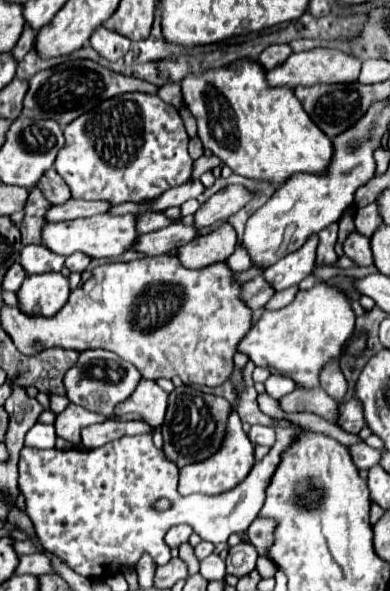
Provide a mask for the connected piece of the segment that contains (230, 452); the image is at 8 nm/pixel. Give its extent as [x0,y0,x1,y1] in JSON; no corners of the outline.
[179,406,255,496]

